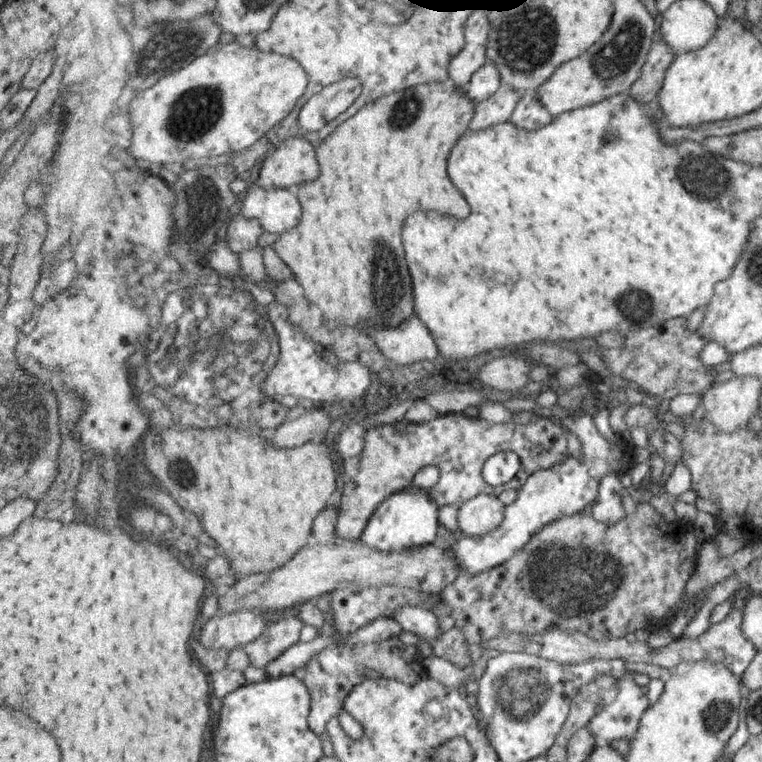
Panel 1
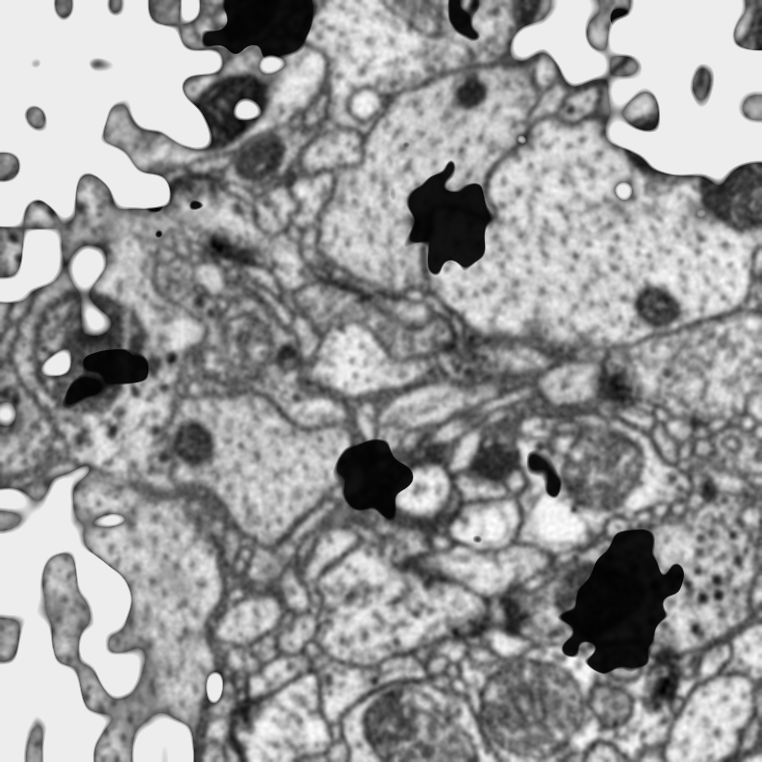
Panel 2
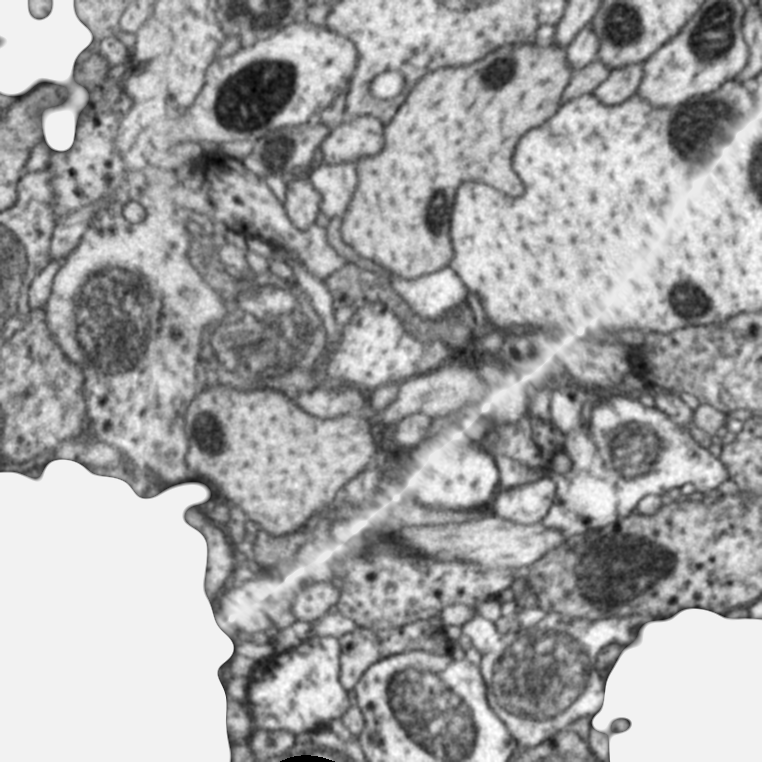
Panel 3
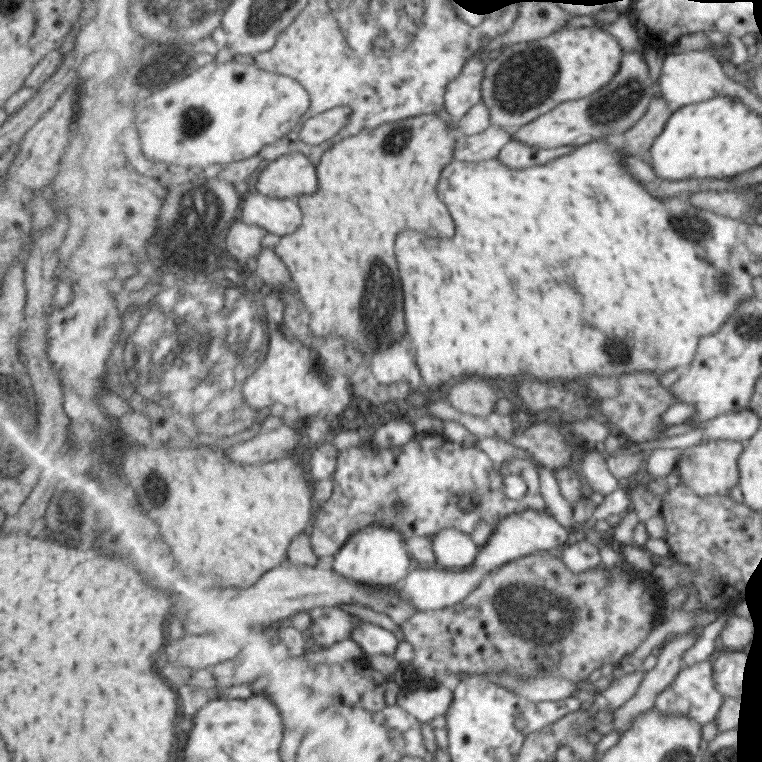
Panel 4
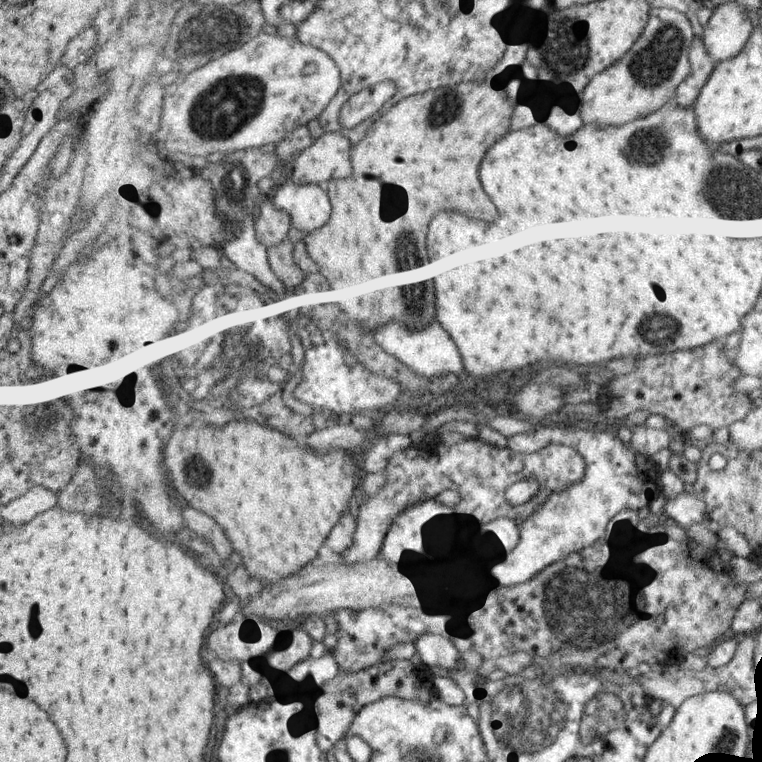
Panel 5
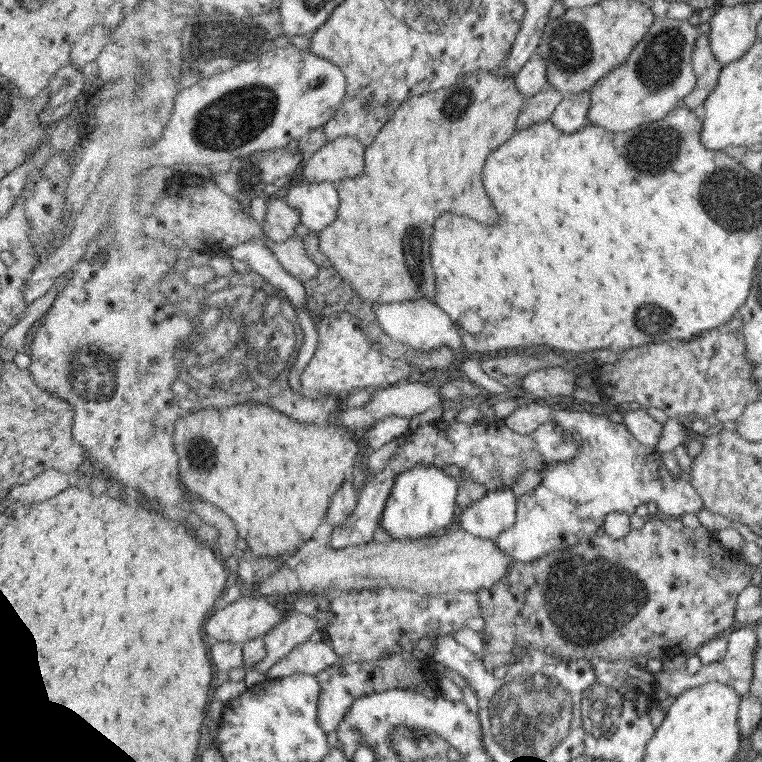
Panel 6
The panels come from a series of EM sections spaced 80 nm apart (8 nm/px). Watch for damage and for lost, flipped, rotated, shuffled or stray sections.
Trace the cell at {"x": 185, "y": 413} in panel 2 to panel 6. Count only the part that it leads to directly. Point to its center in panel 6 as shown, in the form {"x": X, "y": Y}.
{"x": 278, "y": 480}

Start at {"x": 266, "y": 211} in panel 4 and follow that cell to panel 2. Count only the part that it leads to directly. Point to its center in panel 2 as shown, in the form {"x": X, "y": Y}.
{"x": 314, "y": 192}

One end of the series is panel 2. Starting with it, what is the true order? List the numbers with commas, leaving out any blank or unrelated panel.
2, 3, 6, 5, 1, 4

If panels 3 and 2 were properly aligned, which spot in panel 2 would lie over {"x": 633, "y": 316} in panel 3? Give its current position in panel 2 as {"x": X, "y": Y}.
{"x": 602, "y": 334}

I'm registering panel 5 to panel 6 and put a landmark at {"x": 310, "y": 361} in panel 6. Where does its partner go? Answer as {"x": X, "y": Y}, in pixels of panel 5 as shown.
{"x": 307, "y": 377}

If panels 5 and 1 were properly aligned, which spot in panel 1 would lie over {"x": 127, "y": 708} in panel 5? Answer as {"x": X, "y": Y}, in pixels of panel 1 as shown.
{"x": 122, "y": 705}

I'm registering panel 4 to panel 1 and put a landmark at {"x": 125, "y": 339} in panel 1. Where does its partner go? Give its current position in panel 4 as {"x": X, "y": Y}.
{"x": 111, "y": 342}

